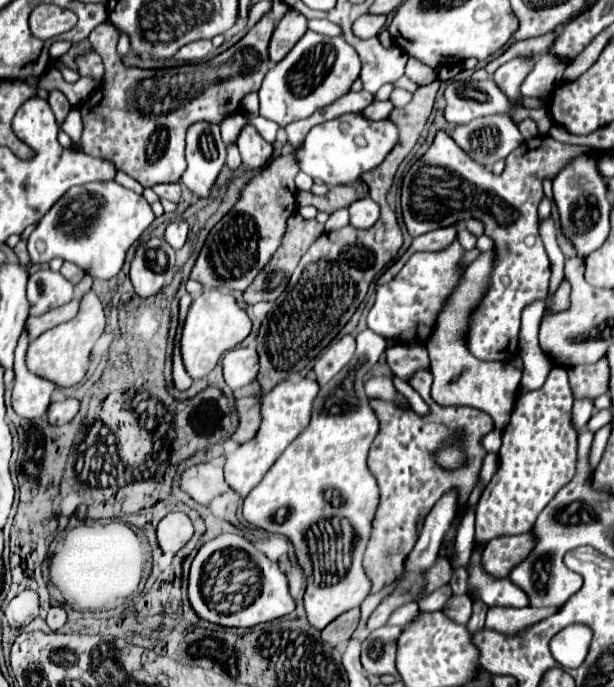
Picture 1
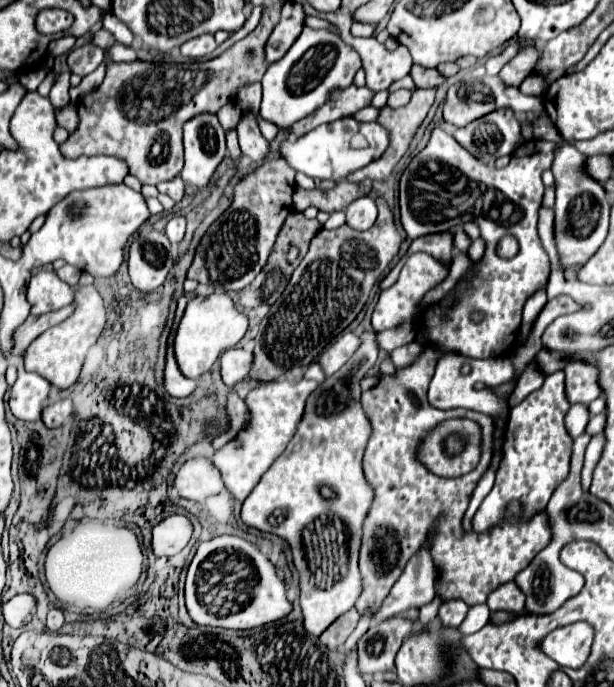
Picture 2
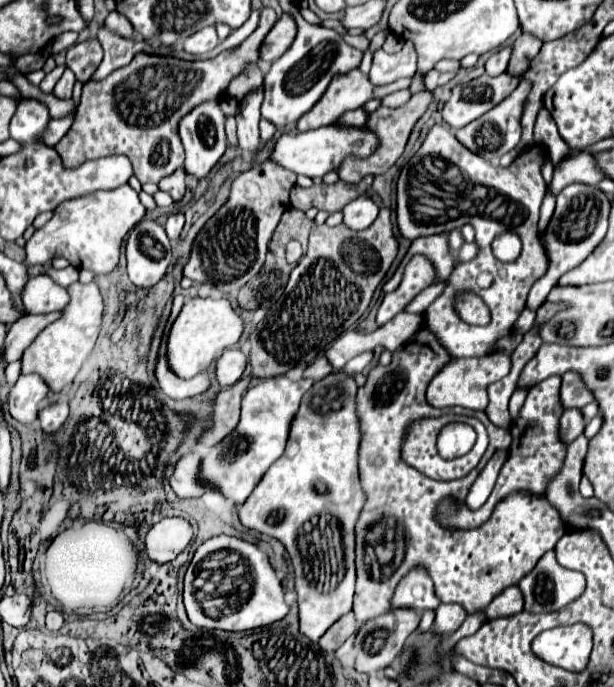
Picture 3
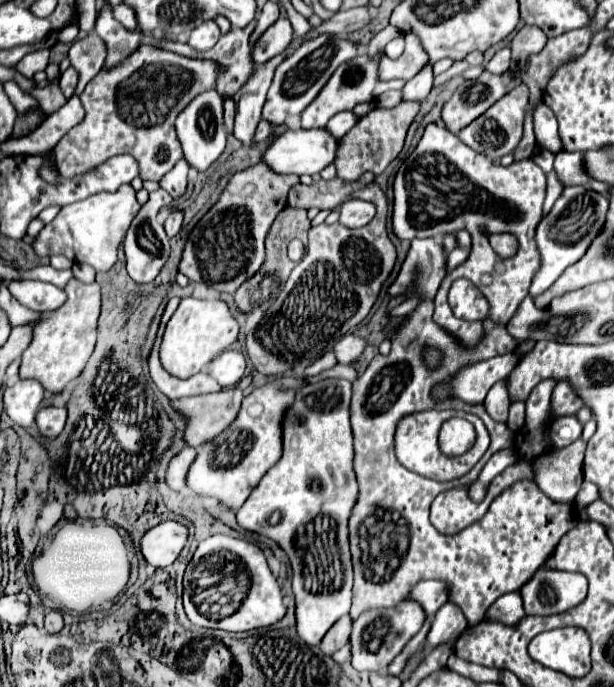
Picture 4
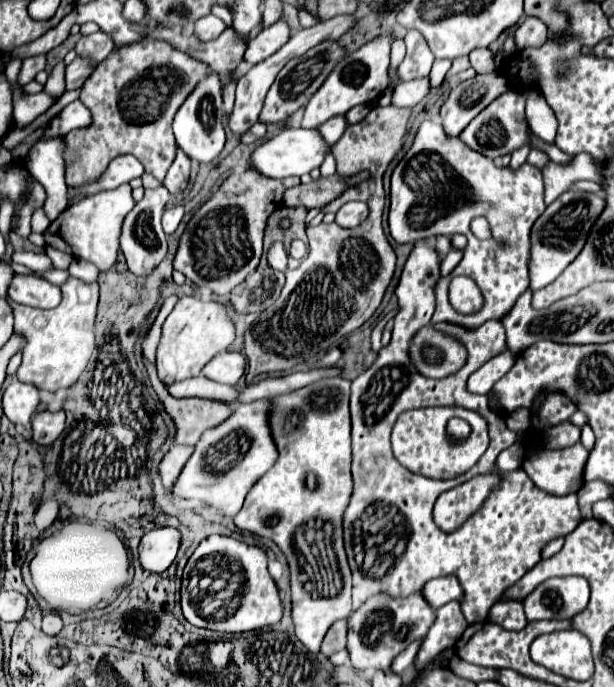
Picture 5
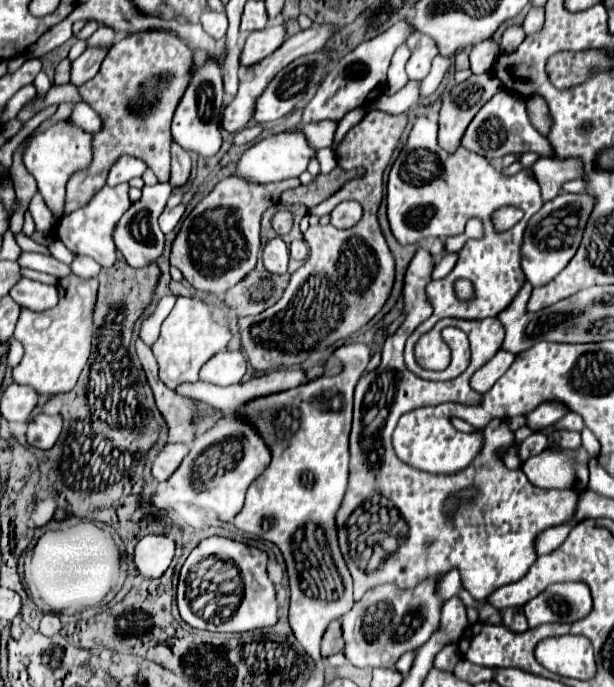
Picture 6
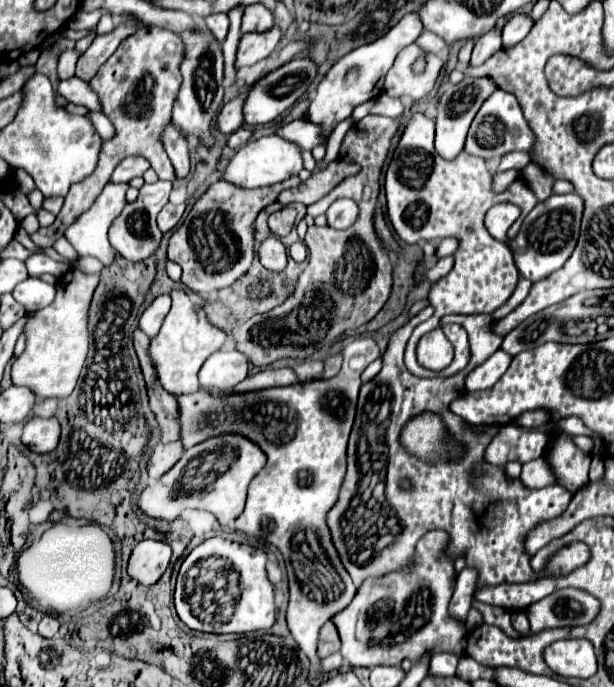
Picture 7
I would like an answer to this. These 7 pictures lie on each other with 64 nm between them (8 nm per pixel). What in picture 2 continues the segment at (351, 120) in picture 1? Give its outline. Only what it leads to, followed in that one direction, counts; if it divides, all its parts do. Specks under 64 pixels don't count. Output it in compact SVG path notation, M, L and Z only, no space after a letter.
M346 116L346 118L318 126L312 132L304 134L302 138L296 138L294 142L284 140L282 156L288 160L288 164L296 172L302 172L314 180L318 178L318 180L340 182L340 180L346 180L352 172L378 160L388 146L390 146L390 134L382 124L358 122L352 116Z

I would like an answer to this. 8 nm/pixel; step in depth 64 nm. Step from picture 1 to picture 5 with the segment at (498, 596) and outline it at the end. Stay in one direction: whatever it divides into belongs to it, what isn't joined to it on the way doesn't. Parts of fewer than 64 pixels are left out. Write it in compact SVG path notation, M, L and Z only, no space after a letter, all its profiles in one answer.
M520 600L496 602L490 608L490 620L500 624L502 628L508 628L508 630L522 630L528 624Z

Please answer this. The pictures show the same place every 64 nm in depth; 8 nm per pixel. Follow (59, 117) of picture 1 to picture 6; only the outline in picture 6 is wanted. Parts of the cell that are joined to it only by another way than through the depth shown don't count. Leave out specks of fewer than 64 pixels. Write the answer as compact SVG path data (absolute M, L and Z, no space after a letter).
M86 48L74 62L72 62L72 70L70 70L70 84L74 86L82 86L88 78L92 78L104 56L106 56L108 50L102 50L102 48Z

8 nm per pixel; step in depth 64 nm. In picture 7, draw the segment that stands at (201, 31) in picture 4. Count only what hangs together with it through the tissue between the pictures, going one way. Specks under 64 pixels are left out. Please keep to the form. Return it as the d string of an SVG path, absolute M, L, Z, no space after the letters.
M210 14L204 18L204 22L206 22L206 28L214 34L214 38L220 40L220 44L222 44L226 38L226 32L228 32L228 16L226 14Z

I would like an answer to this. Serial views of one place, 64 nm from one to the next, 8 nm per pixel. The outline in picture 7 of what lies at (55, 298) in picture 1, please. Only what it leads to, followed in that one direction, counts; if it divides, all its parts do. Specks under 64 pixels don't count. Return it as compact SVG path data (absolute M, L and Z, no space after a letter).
M26 278L12 290L14 300L20 302L28 312L38 312L50 306L54 302L54 294L56 294L54 286L38 278Z

